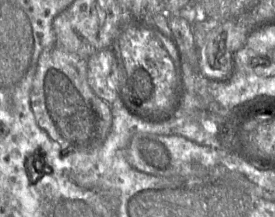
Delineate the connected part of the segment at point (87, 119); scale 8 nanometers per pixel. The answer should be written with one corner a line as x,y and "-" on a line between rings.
58,44
44,50
39,57
30,103
38,126
61,149
79,152
96,150
112,127
111,104
97,97
91,89
87,78
87,62

